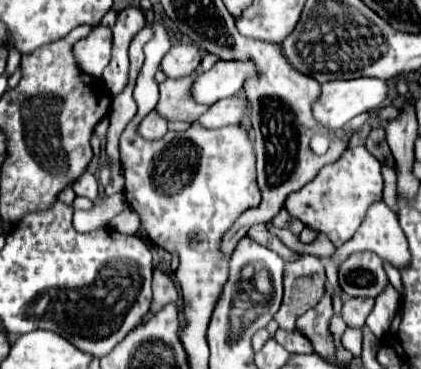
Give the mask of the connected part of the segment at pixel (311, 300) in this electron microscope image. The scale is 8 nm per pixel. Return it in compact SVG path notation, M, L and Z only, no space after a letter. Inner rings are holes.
M302 253L296 261L284 265L284 301L280 311L276 313L276 321L280 325L280 329L296 329L296 319L300 315L304 315L310 307L314 307L320 297L324 295L324 285L326 285L326 275L324 275L324 265L320 263L318 257L314 255L306 255Z

